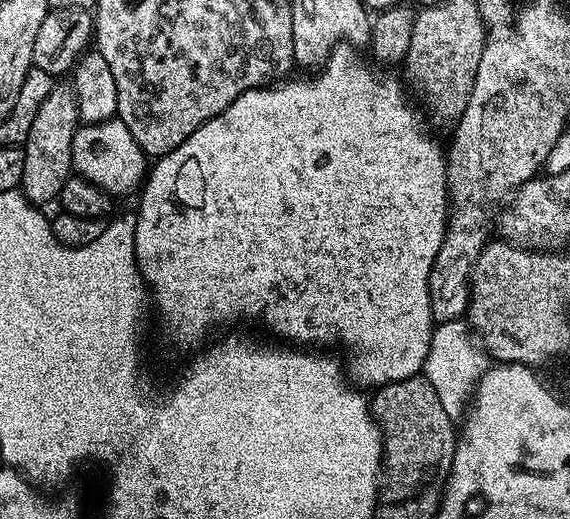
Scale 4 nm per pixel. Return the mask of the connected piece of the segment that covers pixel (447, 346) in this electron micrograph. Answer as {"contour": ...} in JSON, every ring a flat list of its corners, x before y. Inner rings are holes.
{"contour":[[463,319,436,324,431,331,427,360,421,366,433,391,437,391,441,407,452,419,458,418,459,412,459,416,464,412,465,406,476,392,479,378,489,368,489,360,487,361,486,355,483,354,482,347,475,342,474,336,476,337,476,334]]}

